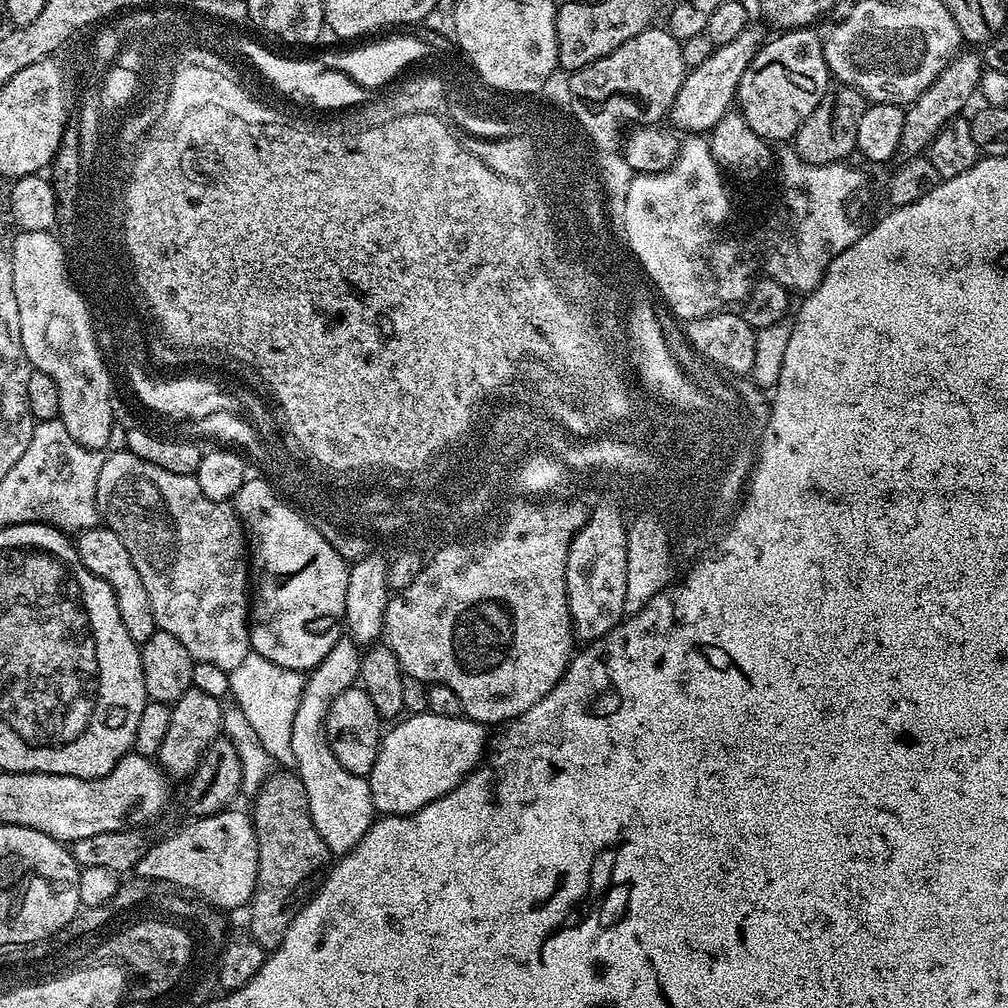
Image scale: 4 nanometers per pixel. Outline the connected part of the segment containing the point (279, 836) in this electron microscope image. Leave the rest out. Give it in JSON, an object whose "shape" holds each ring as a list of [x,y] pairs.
{"shape":[[[273,771],[255,794],[254,801],[256,805],[250,808],[250,815],[258,842],[258,878],[252,899],[246,905],[246,932],[258,946],[271,950],[279,946],[290,922],[294,922],[311,897],[314,888],[308,883],[329,867],[330,853],[314,826],[314,818],[310,818],[306,786],[302,786],[295,771]]]}

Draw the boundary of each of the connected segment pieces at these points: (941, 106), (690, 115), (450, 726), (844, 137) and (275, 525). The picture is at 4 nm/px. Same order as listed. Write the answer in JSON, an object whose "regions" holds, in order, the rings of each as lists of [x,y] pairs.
{"regions":[[[[964,50],[951,60],[931,86],[905,109],[902,140],[897,153],[905,159],[921,155],[941,129],[961,113],[959,111],[967,106],[972,96],[975,97],[983,71],[984,63],[979,53]]],[[[750,26],[721,48],[713,47],[710,58],[702,62],[702,66],[694,66],[684,73],[684,81],[678,90],[678,98],[674,98],[670,113],[671,127],[684,134],[708,134],[711,133],[719,120],[733,107],[736,99],[736,87],[740,84],[742,74],[746,66],[760,51],[765,43],[766,35],[760,28]]],[[[427,711],[409,715],[404,719],[393,723],[389,727],[393,728],[383,733],[372,772],[366,777],[372,795],[373,809],[386,816],[409,816],[422,806],[442,798],[447,792],[458,787],[464,781],[464,777],[473,772],[486,756],[485,725],[477,724],[463,715],[440,716],[437,712]]],[[[837,83],[829,87],[828,93],[814,106],[810,118],[802,122],[802,126],[796,131],[794,137],[794,151],[801,156],[808,164],[838,164],[849,159],[848,155],[856,152],[856,139],[858,138],[858,121],[862,119],[862,114],[867,110],[869,101],[856,88],[851,88],[849,84]]],[[[245,479],[234,507],[250,541],[250,576],[254,581],[254,599],[250,604],[251,651],[291,672],[307,673],[316,668],[318,662],[330,654],[334,642],[341,639],[349,565],[309,519],[277,495],[268,480]]]]}

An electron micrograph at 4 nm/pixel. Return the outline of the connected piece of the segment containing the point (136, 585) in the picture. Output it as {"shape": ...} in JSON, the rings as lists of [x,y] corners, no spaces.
{"shape":[[[97,526],[79,533],[74,543],[82,566],[105,580],[114,590],[118,614],[122,614],[122,626],[126,626],[126,634],[130,634],[137,646],[147,642],[158,630],[154,610],[150,610],[150,597],[146,595],[146,586],[142,586],[142,578],[138,578],[138,570],[134,570],[134,562],[130,554],[126,554],[122,538],[118,538],[118,534],[114,534],[114,530],[107,526]]]}

